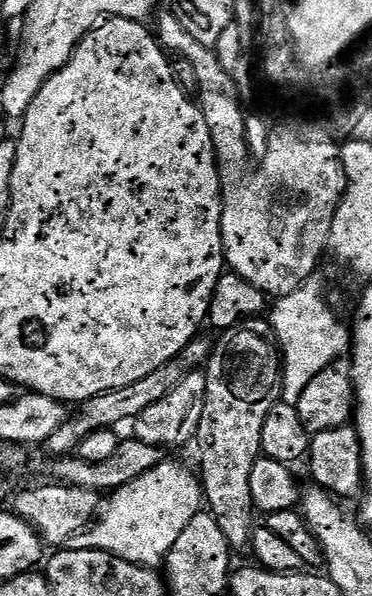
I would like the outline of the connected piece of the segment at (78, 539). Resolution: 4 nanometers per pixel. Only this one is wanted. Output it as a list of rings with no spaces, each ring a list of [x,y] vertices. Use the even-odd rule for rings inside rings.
[[[164,460],[161,464],[157,464],[157,468],[149,468],[149,472],[137,476],[137,480],[125,484],[120,490],[110,495],[111,503],[108,506],[106,503],[101,517],[82,534],[71,539],[70,549],[104,550],[130,562],[136,562],[139,566],[158,567],[158,562],[160,565],[173,548],[173,544],[177,544],[181,532],[185,532],[189,520],[193,520],[193,516],[197,516],[204,509],[203,483],[200,475],[194,469],[192,470],[187,466],[182,466],[179,462],[171,462],[171,460]]]

